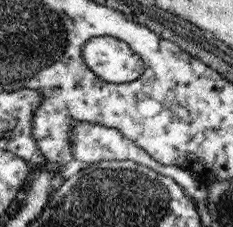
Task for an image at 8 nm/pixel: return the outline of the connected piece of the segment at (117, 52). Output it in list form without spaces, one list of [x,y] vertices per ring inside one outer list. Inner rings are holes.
[[[95,37],[81,48],[85,65],[107,82],[121,84],[137,80],[145,70],[143,59],[115,37]]]

